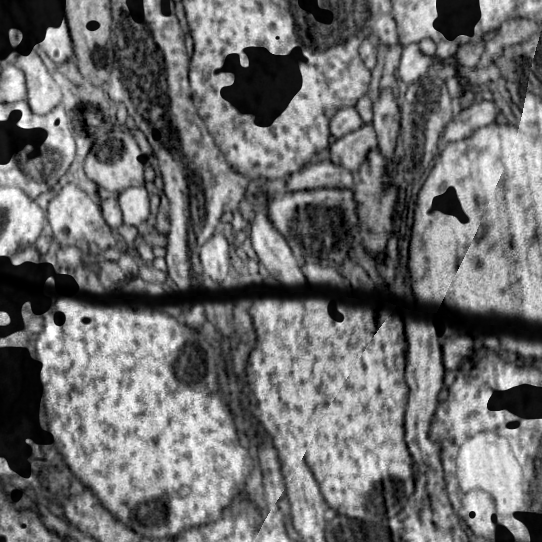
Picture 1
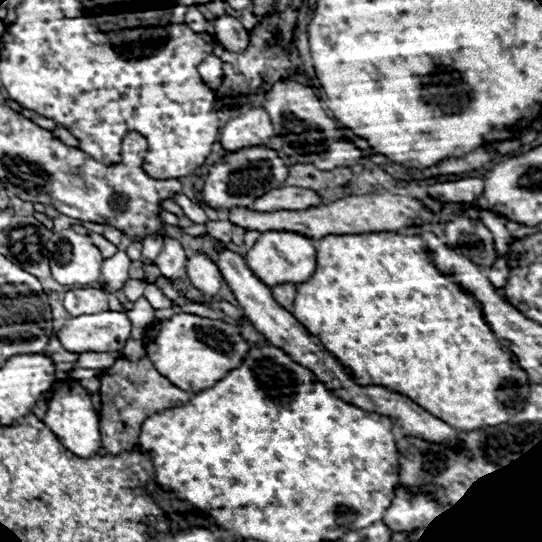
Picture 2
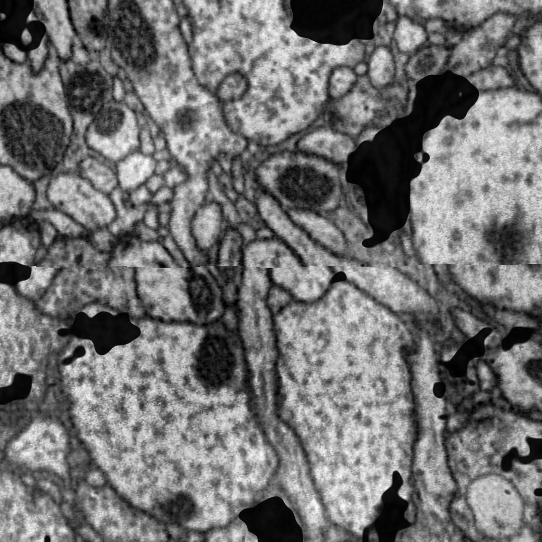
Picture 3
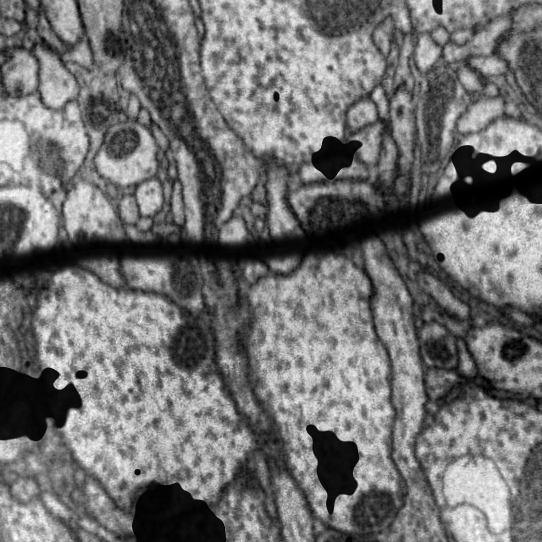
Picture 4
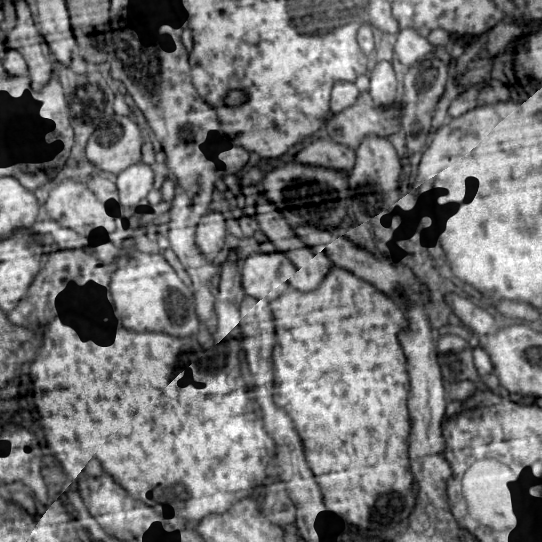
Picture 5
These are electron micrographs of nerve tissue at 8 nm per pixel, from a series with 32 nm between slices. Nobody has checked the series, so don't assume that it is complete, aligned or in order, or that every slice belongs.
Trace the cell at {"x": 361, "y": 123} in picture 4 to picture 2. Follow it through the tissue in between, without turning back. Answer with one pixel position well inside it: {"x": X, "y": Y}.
{"x": 211, "y": 69}

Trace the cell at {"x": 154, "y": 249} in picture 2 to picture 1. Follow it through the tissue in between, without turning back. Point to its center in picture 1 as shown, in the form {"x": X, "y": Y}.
{"x": 163, "y": 216}

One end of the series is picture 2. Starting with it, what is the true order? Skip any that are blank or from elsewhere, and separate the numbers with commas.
2, 3, 5, 1, 4

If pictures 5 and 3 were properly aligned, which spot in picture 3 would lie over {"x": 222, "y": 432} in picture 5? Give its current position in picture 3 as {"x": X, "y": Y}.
{"x": 224, "y": 444}

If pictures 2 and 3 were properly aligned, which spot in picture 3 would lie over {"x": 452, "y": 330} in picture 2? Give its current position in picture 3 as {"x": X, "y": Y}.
{"x": 385, "y": 434}

